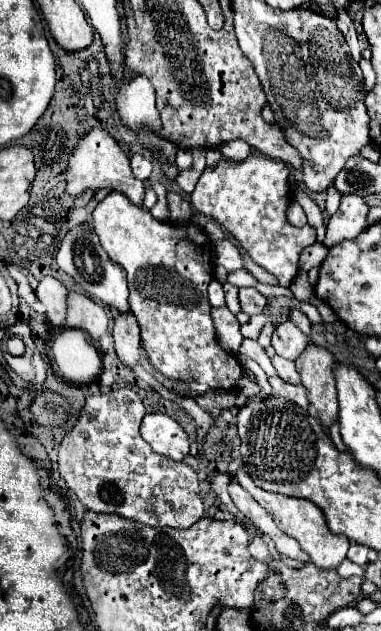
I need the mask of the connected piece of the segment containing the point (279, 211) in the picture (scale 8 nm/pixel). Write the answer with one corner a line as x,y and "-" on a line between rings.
251,153
241,163
219,161
215,169
205,169
191,193
195,213
213,217
227,233
231,233
251,259
271,273
281,287
289,287
299,271
299,255
317,239
315,227
293,227
287,223
285,211
289,203
289,169
281,161
273,161
259,153

